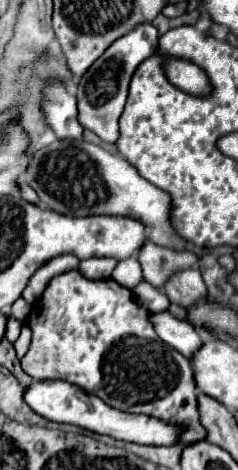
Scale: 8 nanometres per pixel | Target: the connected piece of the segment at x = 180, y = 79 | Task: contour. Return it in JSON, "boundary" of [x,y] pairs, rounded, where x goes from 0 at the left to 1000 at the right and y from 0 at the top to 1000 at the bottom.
{"boundary":[[[706,121],[697,155],[706,155],[714,177],[739,181],[748,189],[798,202],[832,202],[832,206],[882,202],[882,168],[866,168],[866,155],[824,134]]]}

